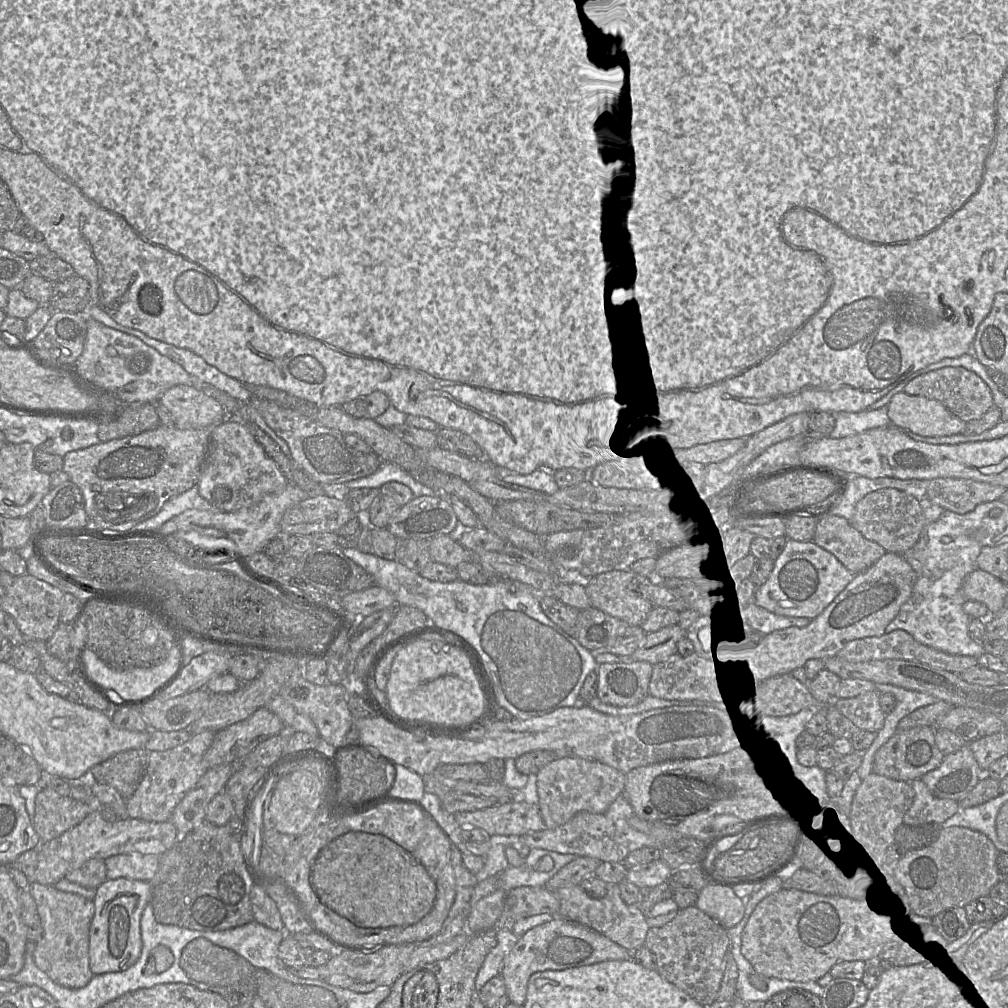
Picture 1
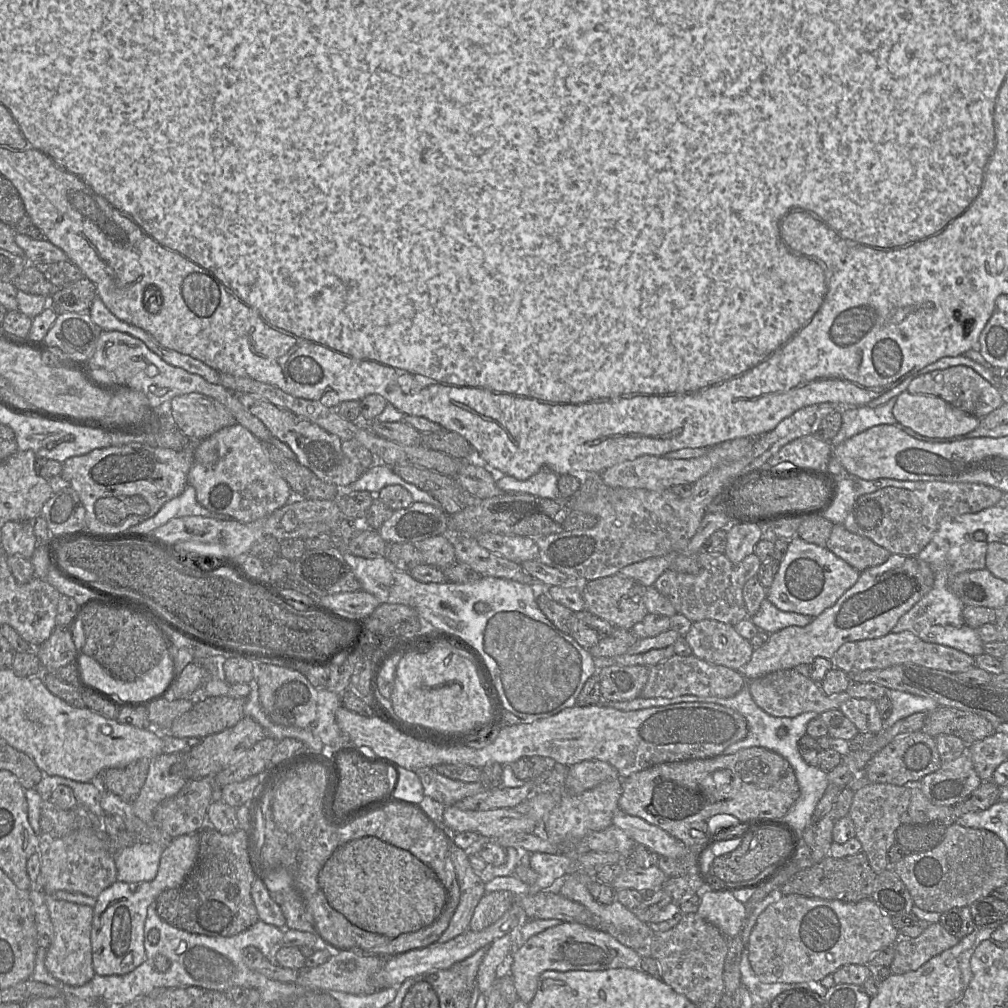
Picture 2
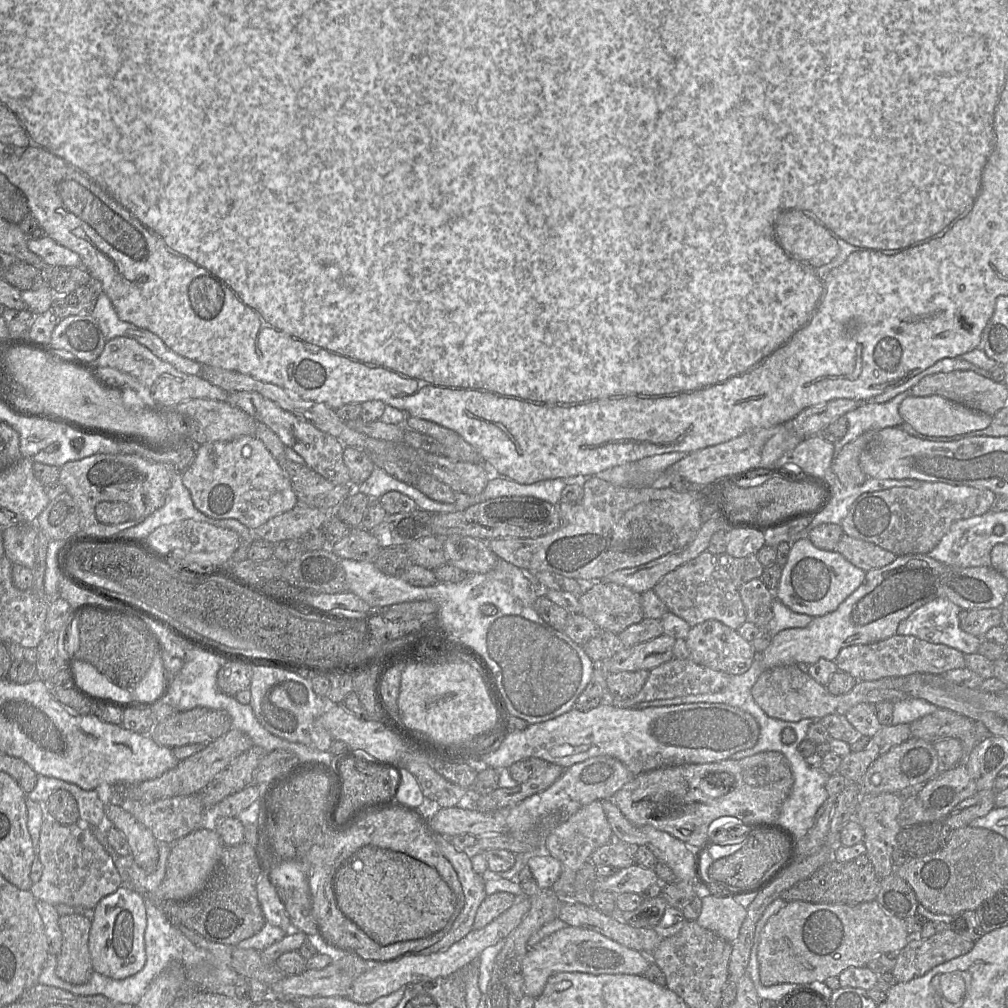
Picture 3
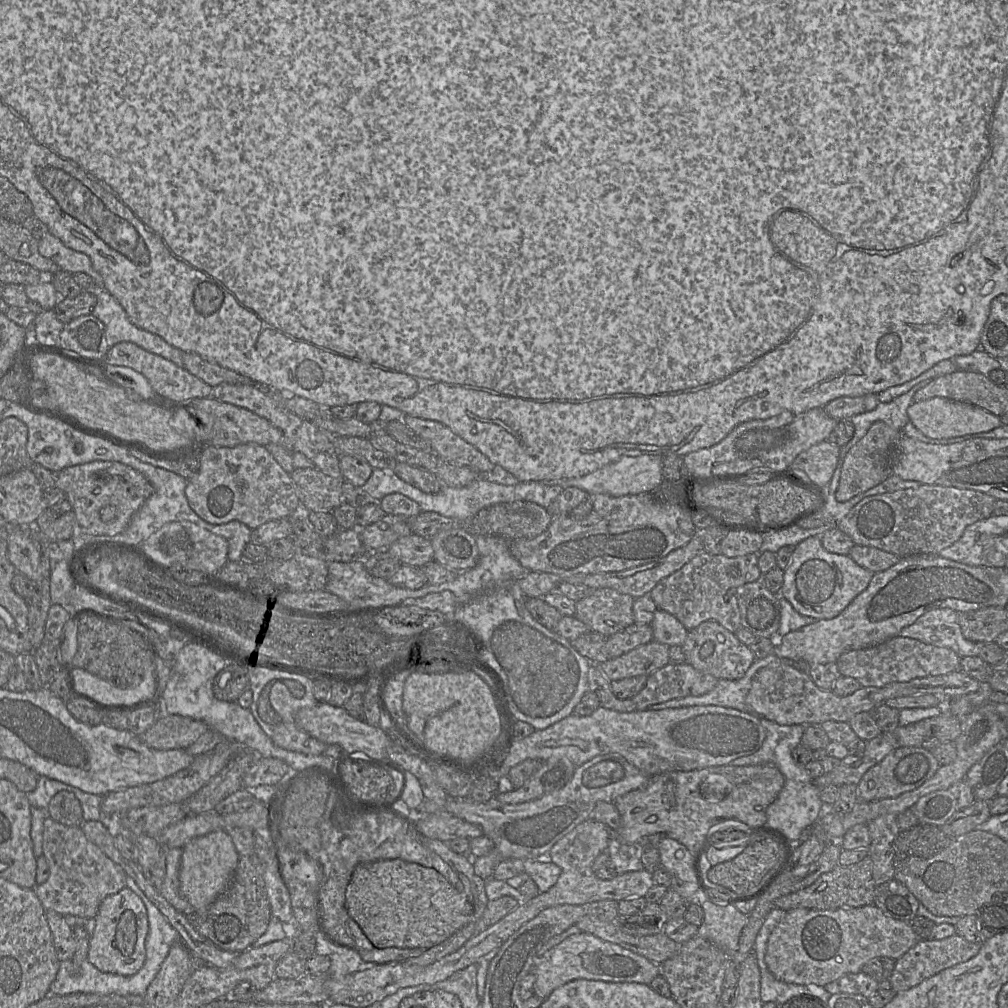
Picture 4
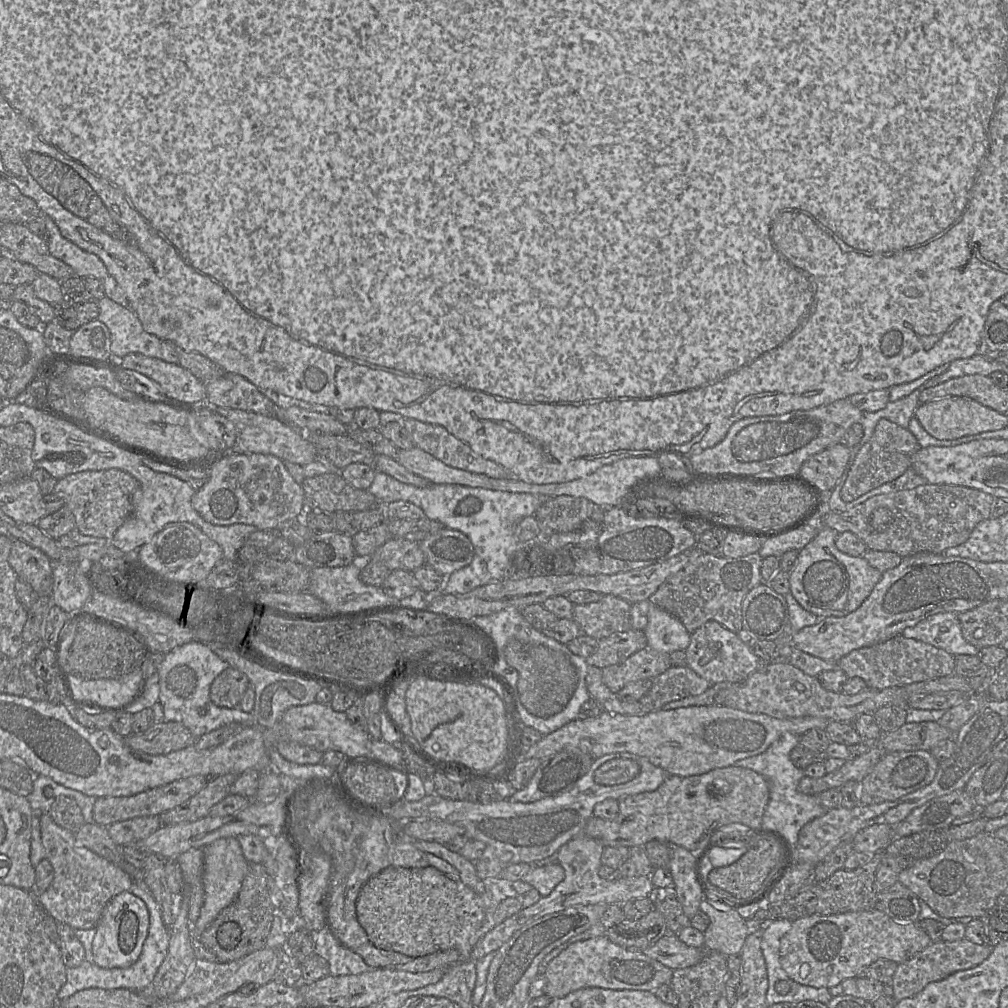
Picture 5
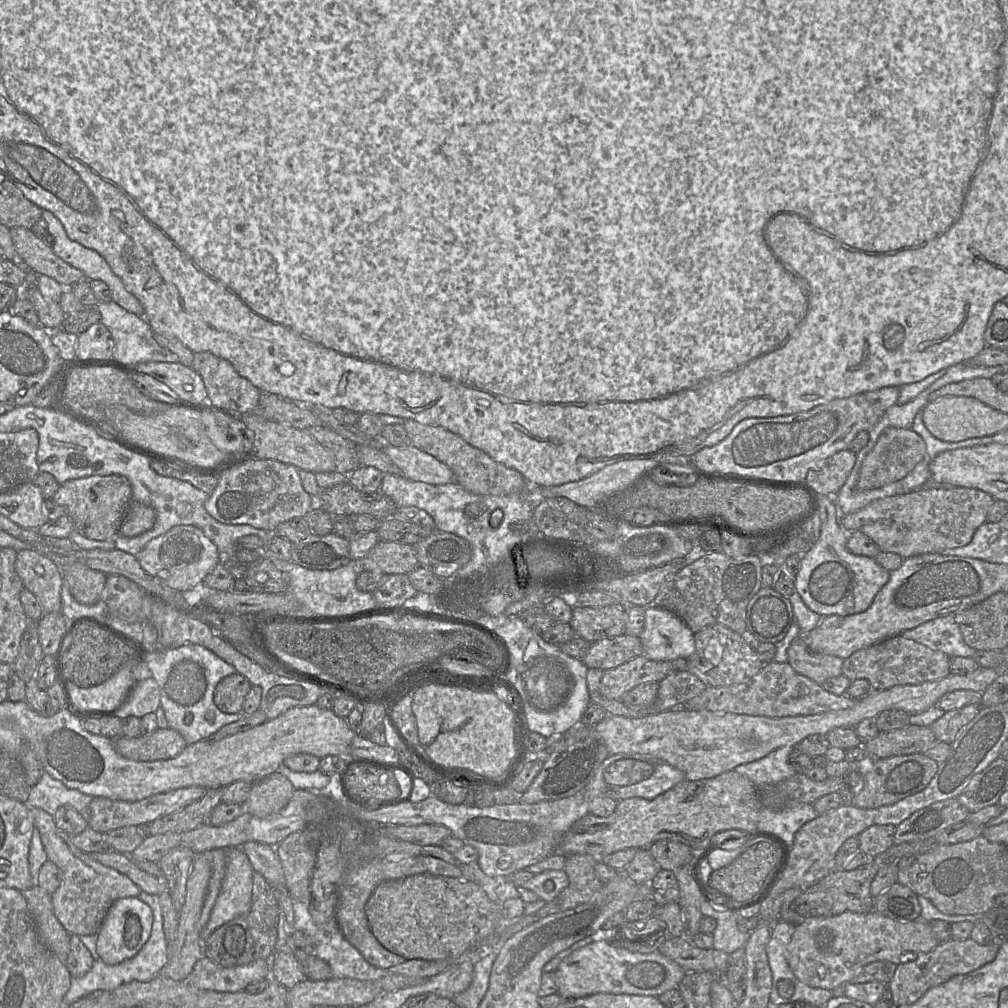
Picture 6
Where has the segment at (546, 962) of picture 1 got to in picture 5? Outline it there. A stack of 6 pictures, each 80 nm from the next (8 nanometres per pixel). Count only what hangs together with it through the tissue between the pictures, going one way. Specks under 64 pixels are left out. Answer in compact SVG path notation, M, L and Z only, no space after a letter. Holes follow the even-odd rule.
M605 934L569 945L548 964L544 971L547 983L544 995L552 999L563 998L584 988L611 990L654 991L663 984L670 984L673 970L644 955L612 943Z

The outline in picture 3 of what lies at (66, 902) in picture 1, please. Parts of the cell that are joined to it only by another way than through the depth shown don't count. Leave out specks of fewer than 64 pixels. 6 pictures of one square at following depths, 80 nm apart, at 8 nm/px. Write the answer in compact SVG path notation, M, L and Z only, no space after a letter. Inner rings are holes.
M83 914L61 915L63 942L56 956L57 976L71 984L83 984L94 971L89 953L91 919Z

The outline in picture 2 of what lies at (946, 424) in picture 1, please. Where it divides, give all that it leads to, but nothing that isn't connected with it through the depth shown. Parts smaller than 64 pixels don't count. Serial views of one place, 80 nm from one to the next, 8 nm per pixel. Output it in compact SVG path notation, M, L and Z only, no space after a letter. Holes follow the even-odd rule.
M907 391L897 396L892 413L901 425L930 438L949 438L967 434L980 426L980 419L952 406L939 397L912 395Z

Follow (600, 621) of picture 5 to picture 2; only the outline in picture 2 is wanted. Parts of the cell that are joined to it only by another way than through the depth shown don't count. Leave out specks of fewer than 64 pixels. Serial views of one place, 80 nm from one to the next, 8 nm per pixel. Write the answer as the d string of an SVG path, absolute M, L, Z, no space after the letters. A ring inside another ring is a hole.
M614 574L583 582L581 592L585 602L585 610L608 621L614 628L631 630L648 613L645 606L646 587L628 577Z

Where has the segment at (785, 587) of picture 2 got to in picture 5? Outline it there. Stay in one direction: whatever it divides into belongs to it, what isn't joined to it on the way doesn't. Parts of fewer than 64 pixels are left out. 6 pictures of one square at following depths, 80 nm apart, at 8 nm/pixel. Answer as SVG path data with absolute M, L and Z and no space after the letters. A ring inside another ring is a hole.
M819 526L816 537L798 552L797 564L789 575L790 593L808 612L819 618L842 617L858 609L880 581L882 573L863 557L842 553L835 545L839 533Z

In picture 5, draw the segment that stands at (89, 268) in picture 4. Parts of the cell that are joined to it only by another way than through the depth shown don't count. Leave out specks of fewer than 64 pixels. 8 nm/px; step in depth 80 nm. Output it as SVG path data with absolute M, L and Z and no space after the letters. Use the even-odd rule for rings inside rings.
M42 215L48 231L48 249L50 254L67 264L78 277L93 277L98 279L105 291L105 296L129 307L128 299L116 280L108 273L103 262L93 253L87 252L62 236L54 221L47 215Z

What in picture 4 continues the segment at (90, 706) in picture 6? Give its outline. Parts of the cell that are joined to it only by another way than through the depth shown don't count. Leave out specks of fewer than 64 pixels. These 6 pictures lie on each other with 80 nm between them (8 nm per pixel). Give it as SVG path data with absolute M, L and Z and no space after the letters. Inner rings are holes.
M155 658L150 667L144 672L140 683L130 688L119 688L110 682L89 673L81 668L68 669L69 681L72 690L78 694L92 697L105 705L129 705L145 700L153 699L156 693L156 685L153 677L155 671Z

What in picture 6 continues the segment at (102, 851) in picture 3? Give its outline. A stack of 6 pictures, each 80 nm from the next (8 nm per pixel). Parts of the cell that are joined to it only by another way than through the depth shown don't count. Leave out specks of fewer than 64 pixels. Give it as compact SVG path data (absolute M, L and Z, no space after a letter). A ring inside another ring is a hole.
M31 808L31 811L48 860L56 864L61 873L60 885L51 894L55 916L70 934L97 934L113 902L120 898L138 897L141 889L126 875L77 848L72 841L73 836L59 829L52 815L40 808Z

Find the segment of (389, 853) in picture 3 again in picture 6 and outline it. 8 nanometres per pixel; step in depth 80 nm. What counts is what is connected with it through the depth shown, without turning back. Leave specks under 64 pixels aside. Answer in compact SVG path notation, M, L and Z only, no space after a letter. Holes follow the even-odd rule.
M417 874L381 883L367 901L365 913L379 943L406 960L457 960L492 936L498 937L503 923L509 922L502 918L501 904L492 902L476 883L431 874Z

